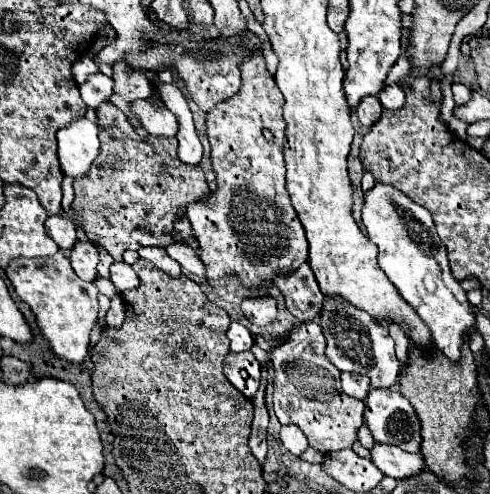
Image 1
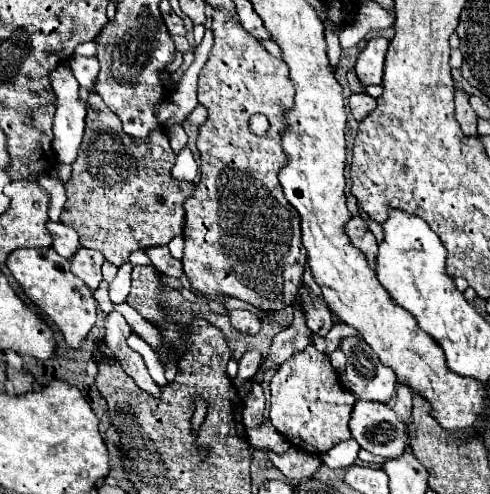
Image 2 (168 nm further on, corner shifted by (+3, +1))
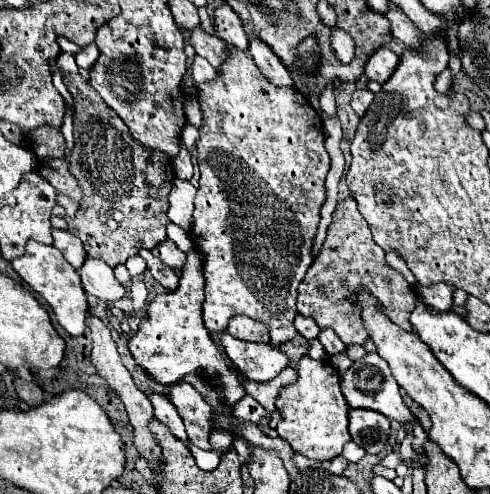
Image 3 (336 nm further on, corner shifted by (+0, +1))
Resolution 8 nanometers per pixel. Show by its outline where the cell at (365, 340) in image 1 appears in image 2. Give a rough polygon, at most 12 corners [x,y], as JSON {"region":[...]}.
{"region":[[360,335],[342,339],[348,389],[388,403],[396,375]]}

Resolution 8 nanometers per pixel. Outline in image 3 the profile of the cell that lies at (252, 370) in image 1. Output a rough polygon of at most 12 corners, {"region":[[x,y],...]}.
{"region":[[239,341],[221,345],[249,381],[271,381],[289,357],[269,343]]}

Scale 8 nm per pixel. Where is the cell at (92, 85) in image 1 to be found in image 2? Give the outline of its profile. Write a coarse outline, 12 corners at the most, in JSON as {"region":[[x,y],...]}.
{"region":[[74,55],[70,67],[80,87],[96,89],[98,59]]}

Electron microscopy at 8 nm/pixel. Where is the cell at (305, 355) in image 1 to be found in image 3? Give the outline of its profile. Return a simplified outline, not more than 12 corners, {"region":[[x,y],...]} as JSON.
{"region":[[303,357],[281,389],[277,433],[331,461],[351,441],[339,373]]}

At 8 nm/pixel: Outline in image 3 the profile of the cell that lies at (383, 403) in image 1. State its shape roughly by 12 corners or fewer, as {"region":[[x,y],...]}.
{"region":[[349,411],[351,439],[377,455],[389,439],[389,419]]}

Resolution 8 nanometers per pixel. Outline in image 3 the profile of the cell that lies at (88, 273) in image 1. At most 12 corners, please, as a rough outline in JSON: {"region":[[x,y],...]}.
{"region":[[87,257],[83,289],[101,301],[117,301],[125,287],[101,259]]}

